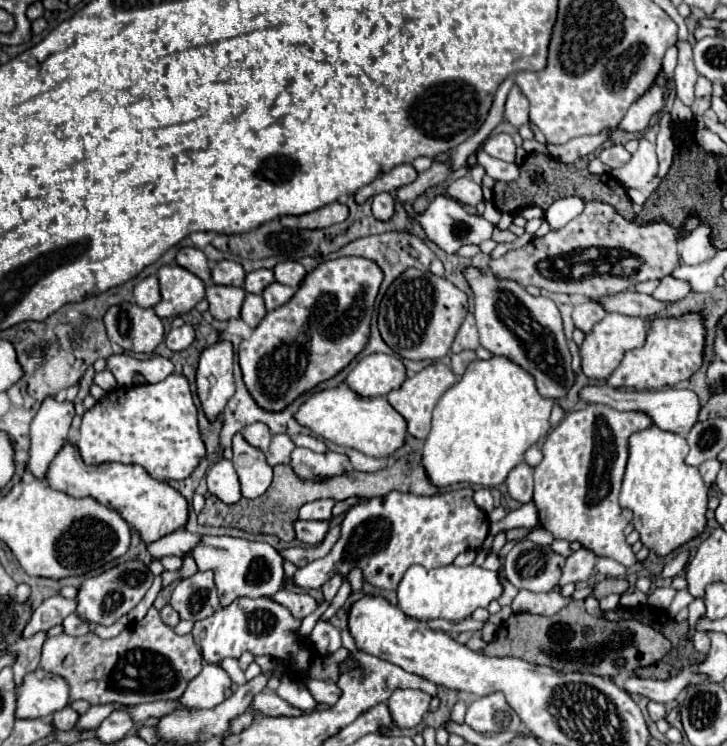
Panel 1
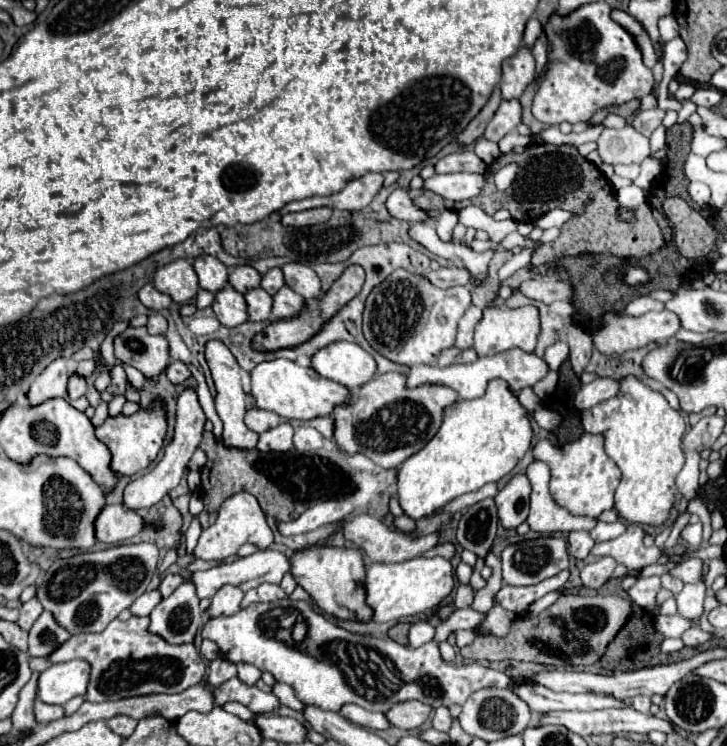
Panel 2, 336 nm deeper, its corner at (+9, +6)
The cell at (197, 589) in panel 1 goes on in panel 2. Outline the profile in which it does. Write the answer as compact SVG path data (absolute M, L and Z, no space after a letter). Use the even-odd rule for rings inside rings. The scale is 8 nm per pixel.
M181 583L169 597L151 611L151 633L161 635L167 643L193 643L195 633L201 625L199 597L195 593L195 583Z

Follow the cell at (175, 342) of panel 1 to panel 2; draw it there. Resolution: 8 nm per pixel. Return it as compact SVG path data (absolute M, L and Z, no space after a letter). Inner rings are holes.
M151 313L147 329L149 329L151 335L165 335L165 331L167 331L167 319L161 313Z

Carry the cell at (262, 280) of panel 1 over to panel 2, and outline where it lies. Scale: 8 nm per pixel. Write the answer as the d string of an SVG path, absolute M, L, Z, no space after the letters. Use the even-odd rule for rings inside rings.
M269 269L269 271L261 277L261 283L259 283L259 285L261 285L269 295L275 295L275 293L285 285L281 269Z

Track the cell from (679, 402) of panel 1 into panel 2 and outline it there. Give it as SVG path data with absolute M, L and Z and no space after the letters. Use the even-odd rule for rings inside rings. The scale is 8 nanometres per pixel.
M511 349L511 351L503 351L497 353L493 357L479 357L475 363L469 365L449 365L449 367L429 367L429 365L417 365L411 367L409 375L407 375L407 387L419 387L425 383L437 383L437 385L447 385L451 389L455 389L459 393L461 399L477 399L485 393L485 387L491 379L501 377L509 383L511 391L519 391L523 387L533 387L537 381L541 381L545 375L549 373L549 365L533 355L533 353L523 353L521 349Z

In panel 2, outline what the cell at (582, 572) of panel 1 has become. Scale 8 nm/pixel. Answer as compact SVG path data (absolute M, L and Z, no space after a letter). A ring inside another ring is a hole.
M571 531L567 537L567 549L569 549L569 557L583 561L587 559L591 547L595 545L595 541L589 537L587 531Z

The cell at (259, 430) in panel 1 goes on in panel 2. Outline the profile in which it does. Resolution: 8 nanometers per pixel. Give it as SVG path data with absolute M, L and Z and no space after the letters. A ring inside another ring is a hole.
M249 409L245 415L245 425L255 433L265 433L267 429L273 429L279 423L281 417L277 413L263 411L263 409Z

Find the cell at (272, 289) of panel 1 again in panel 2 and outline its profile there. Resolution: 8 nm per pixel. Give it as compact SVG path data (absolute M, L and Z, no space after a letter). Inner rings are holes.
M283 285L275 295L273 295L273 317L281 319L281 317L293 317L295 313L299 313L303 307L307 305L307 301L297 295L293 289L289 289L287 285Z

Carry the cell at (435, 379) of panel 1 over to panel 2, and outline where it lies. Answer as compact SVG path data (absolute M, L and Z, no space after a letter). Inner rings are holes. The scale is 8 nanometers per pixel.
M403 373L375 375L369 383L355 389L345 405L335 409L335 441L347 455L363 453L379 467L393 469L437 433L443 409L455 401L457 393L445 385L419 385L409 389Z

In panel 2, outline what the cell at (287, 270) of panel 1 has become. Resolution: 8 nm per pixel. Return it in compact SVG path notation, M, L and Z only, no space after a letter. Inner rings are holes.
M287 263L281 267L283 275L285 275L285 283L295 291L299 293L301 297L305 297L307 301L315 299L319 293L321 293L321 283L319 283L319 277L317 273L303 265L303 263Z

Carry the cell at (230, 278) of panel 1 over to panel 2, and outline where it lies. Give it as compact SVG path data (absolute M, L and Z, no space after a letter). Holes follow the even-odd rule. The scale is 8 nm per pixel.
M239 265L239 267L233 267L229 271L229 283L239 293L247 293L249 289L257 287L259 285L259 277L261 275L249 265Z

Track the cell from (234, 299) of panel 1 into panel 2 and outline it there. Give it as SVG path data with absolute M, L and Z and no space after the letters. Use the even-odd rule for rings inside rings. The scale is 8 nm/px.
M231 285L223 287L221 291L215 293L215 301L211 305L215 317L221 321L225 327L235 327L247 321L247 305L241 293L237 293Z

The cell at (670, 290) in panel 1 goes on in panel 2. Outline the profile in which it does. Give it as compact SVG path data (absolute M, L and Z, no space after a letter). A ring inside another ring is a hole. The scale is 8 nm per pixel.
M641 295L641 297L633 299L633 301L625 307L625 313L637 317L637 315L643 315L643 313L649 313L649 311L661 311L661 309L665 309L665 303L649 297L649 295Z

